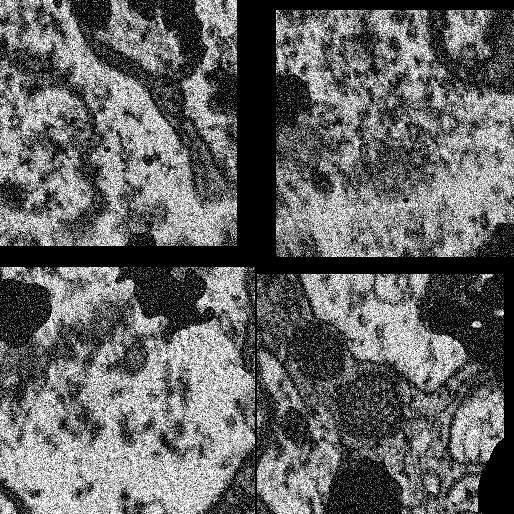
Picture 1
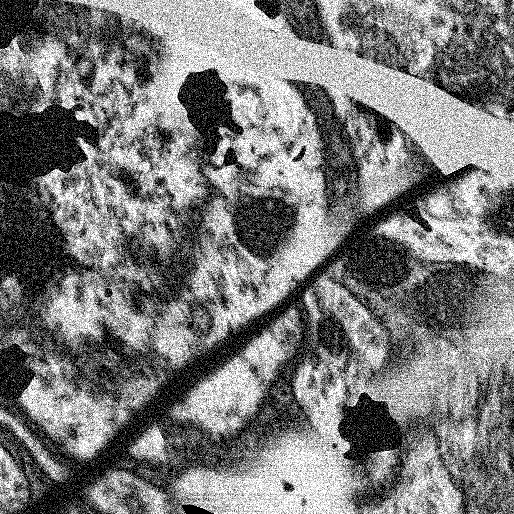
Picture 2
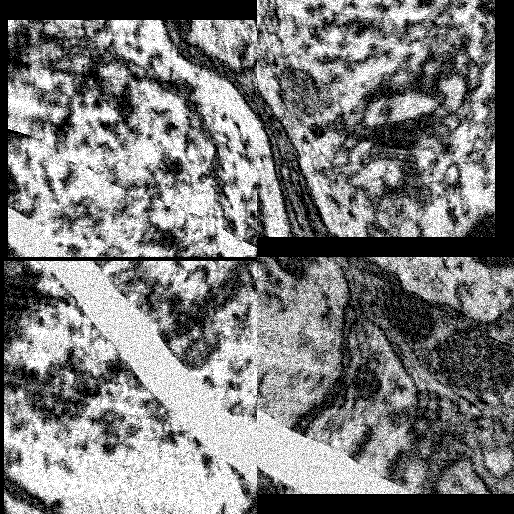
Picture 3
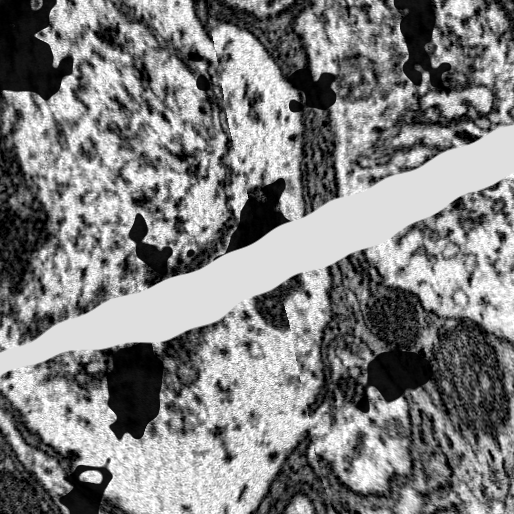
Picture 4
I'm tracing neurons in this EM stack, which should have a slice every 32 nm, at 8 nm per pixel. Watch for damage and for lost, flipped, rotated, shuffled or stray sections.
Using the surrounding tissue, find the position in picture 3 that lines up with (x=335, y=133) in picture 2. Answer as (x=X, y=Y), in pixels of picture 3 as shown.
(x=273, y=129)

